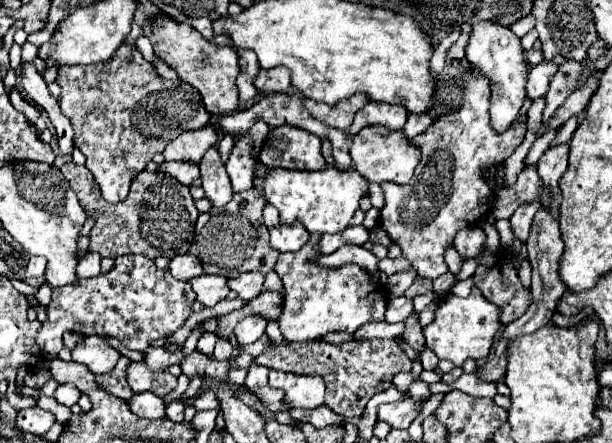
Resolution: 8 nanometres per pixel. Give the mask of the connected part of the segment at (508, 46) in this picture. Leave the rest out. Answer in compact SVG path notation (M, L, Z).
M476 25L470 31L470 41L466 47L468 63L478 69L484 77L490 79L490 125L494 131L504 133L518 117L522 101L526 97L526 77L528 77L528 61L524 59L524 49L520 39L508 29L500 25Z

